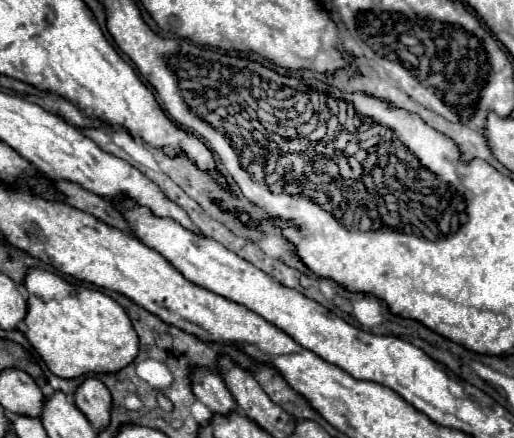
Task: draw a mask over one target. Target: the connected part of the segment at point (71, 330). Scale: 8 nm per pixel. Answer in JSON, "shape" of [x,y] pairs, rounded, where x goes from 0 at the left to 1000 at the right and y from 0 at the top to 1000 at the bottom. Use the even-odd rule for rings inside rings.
{"shape":[[[62,612],[54,621],[47,653],[54,662],[54,717],[47,726],[47,740],[54,749],[51,772],[82,813],[101,854],[128,868],[183,854],[226,854],[257,831],[268,813],[268,763],[257,749],[253,726],[245,721],[241,703],[202,667],[175,658],[175,671],[148,671],[148,658],[125,635],[78,612]]]}

